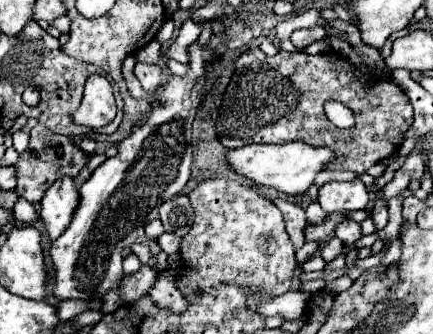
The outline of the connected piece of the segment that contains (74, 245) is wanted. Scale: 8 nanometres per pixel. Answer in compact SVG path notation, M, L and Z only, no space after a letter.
M194 43L190 47L190 75L170 77L164 87L160 87L160 99L152 105L150 117L118 145L118 155L106 159L80 187L82 203L70 227L50 249L56 269L54 295L58 299L94 299L110 291L120 295L124 247L142 243L150 247L152 257L160 255L158 243L146 237L144 227L158 217L158 207L164 201L180 195L190 179L190 165L194 159L190 129L196 109L202 103L200 93L206 79L206 61L210 61L210 57L210 51Z

